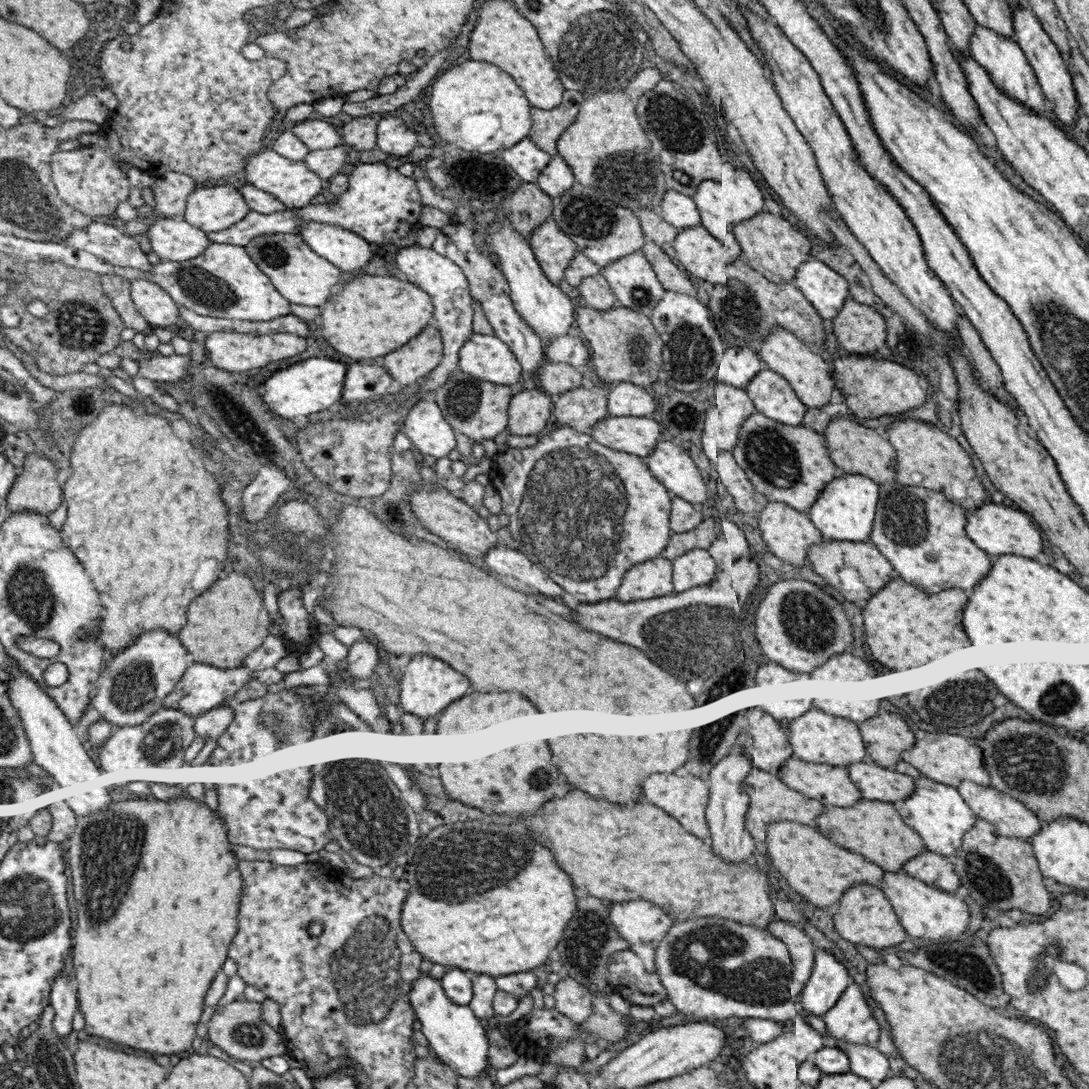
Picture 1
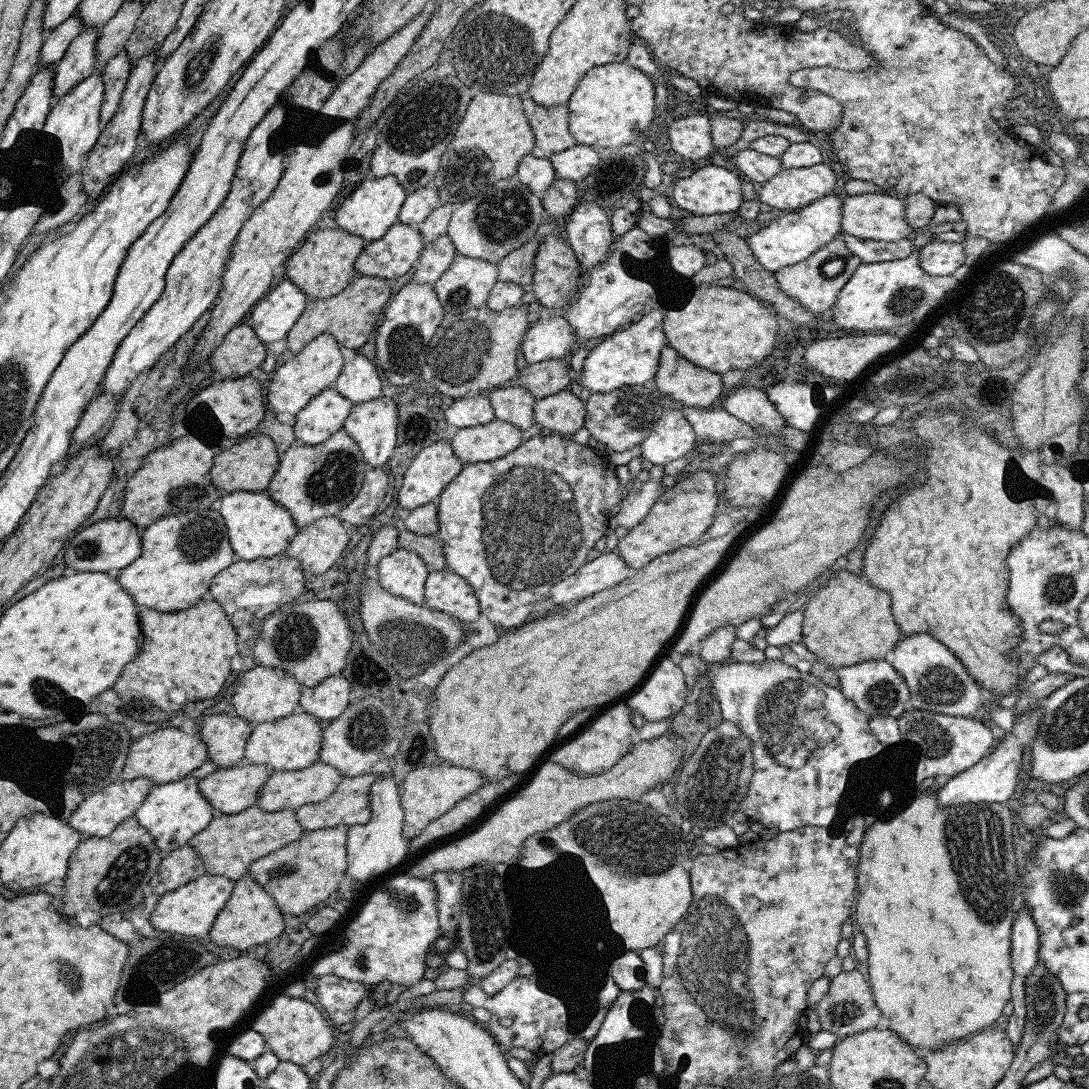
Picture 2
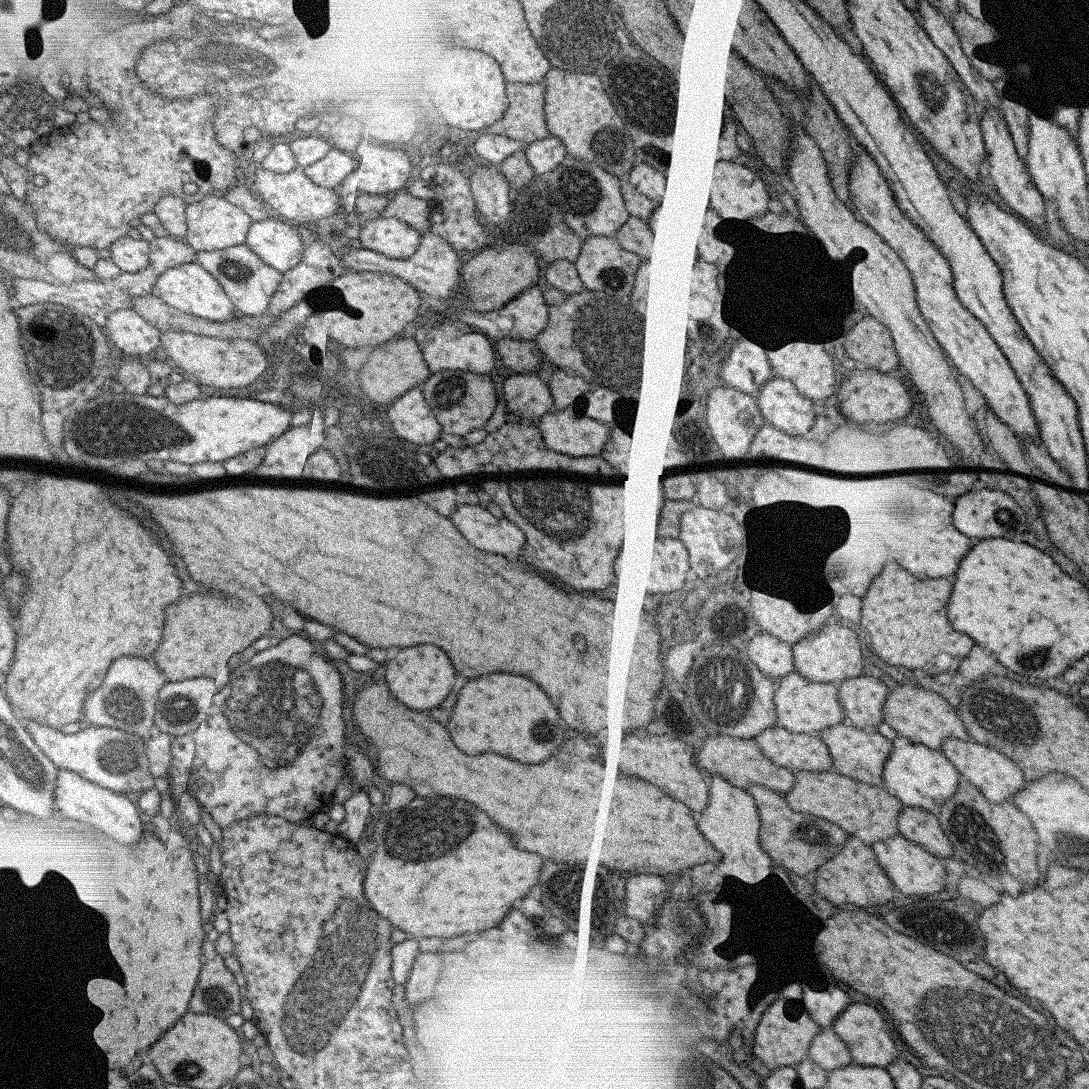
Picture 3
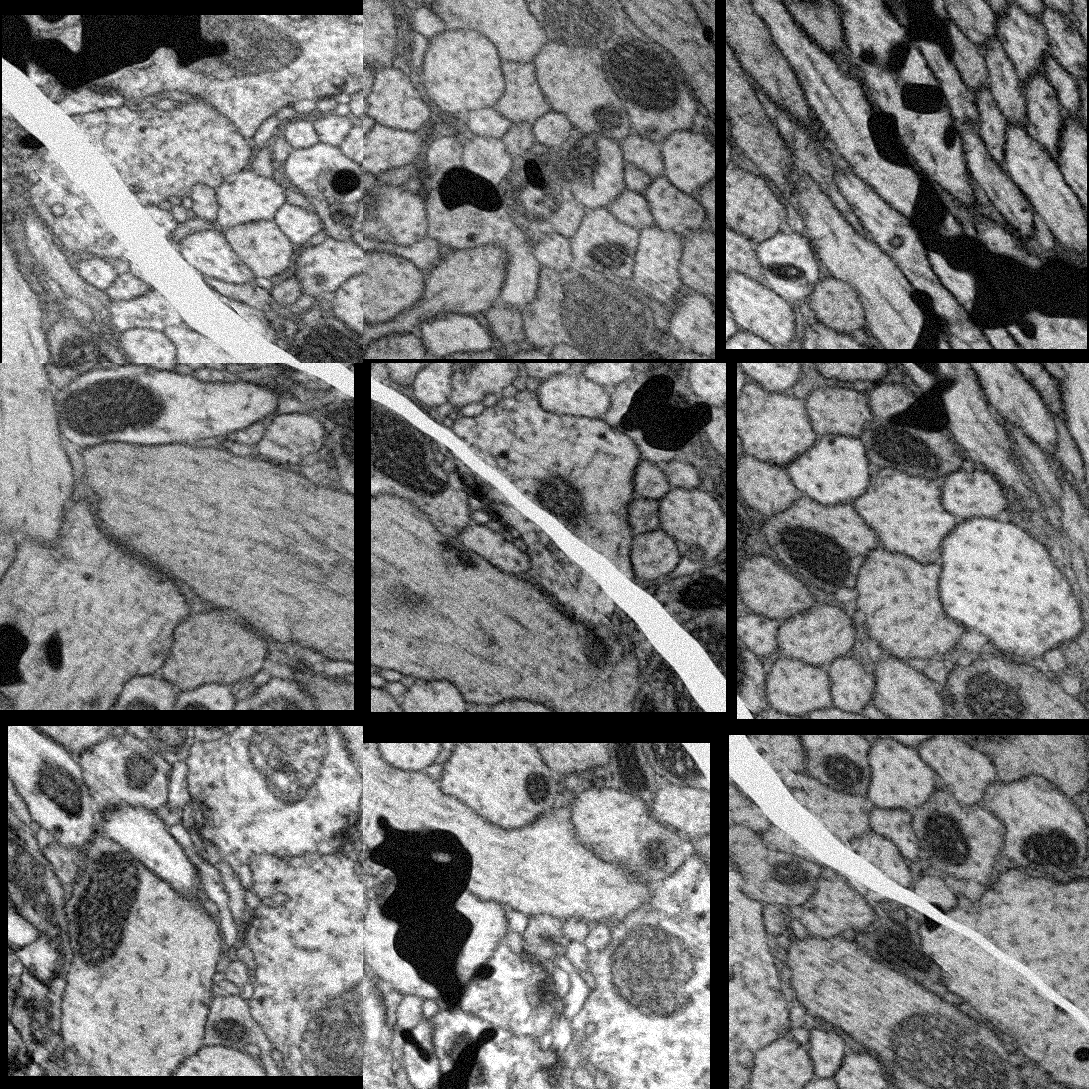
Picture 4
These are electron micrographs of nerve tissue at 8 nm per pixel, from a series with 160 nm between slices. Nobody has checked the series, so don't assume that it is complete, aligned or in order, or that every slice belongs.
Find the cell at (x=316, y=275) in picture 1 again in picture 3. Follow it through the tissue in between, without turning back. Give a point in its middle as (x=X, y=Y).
(x=252, y=285)

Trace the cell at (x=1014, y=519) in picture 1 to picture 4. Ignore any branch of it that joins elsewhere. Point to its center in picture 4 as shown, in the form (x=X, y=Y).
(x=973, y=494)

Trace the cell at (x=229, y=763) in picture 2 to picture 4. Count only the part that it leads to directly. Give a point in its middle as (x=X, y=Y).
(x=851, y=688)

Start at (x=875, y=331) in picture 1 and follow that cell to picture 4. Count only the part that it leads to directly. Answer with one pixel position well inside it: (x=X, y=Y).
(x=833, y=303)

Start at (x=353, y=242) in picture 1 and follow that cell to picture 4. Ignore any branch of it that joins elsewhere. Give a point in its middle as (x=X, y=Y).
(x=300, y=225)

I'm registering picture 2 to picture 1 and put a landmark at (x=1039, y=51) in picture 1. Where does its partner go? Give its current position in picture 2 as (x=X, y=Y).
(x=46, y=75)

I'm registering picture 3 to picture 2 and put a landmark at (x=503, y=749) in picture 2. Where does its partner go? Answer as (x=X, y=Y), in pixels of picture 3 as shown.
(x=596, y=714)

